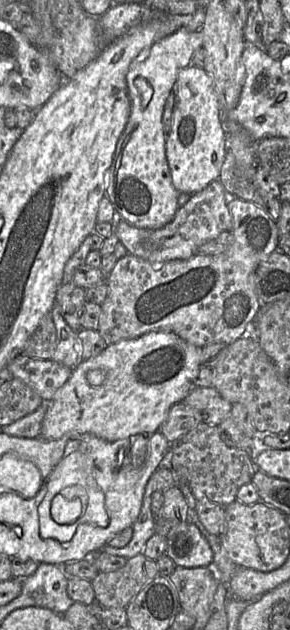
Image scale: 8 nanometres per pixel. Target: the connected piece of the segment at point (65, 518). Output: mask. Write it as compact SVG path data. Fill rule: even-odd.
M82 486L63 489L52 501L51 517L60 525L70 525L86 512L88 497Z

